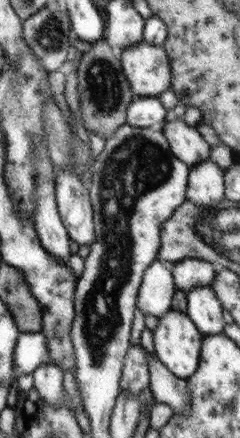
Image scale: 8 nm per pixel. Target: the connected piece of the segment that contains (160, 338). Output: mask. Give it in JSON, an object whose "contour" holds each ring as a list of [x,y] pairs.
{"contour":[[[171,309],[159,318],[156,328],[147,334],[153,341],[154,353],[169,371],[180,379],[190,378],[199,365],[203,334],[196,328],[186,312]]]}

